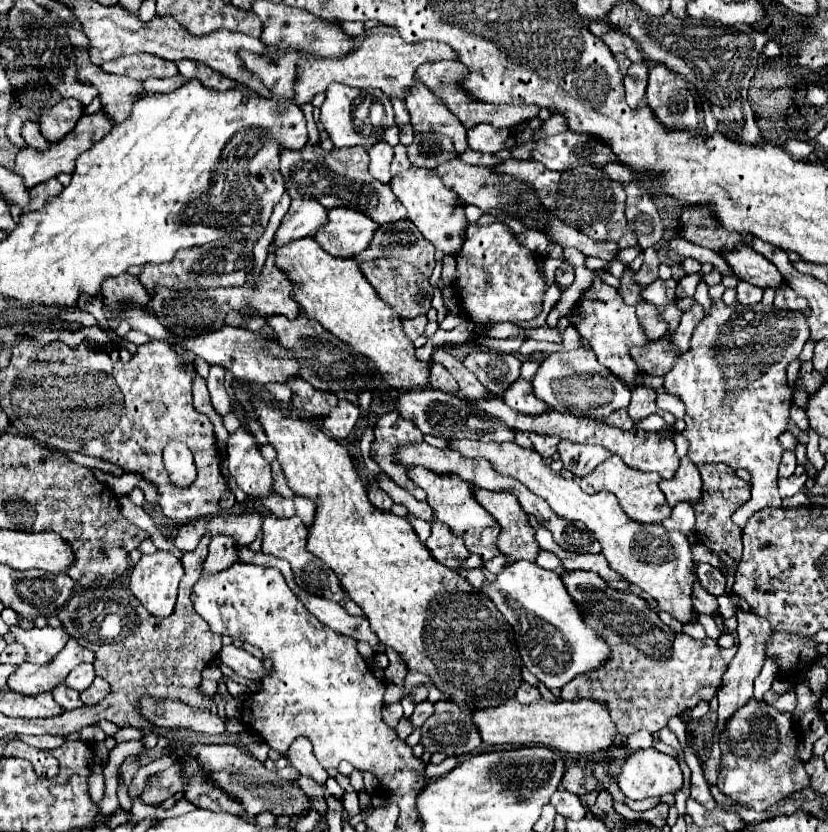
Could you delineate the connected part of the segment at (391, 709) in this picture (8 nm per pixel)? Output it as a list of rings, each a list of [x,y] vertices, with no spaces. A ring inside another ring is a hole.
[[[394,703],[394,705],[386,705],[382,712],[382,718],[388,727],[396,729],[398,721],[402,717],[402,705],[400,703]]]

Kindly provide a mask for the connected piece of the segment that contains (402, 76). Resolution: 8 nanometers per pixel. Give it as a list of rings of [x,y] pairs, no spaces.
[[[374,27],[368,29],[352,49],[352,53],[340,59],[316,59],[302,57],[296,81],[296,103],[304,105],[314,99],[316,93],[324,93],[330,83],[344,83],[358,89],[382,89],[388,97],[406,99],[406,91],[410,91],[412,83],[416,83],[416,69],[424,63],[434,63],[442,59],[458,59],[458,53],[450,49],[450,45],[440,41],[422,41],[422,43],[406,43],[394,27]]]

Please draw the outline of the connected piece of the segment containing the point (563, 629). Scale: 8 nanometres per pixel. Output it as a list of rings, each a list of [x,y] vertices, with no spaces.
[[[522,559],[506,565],[494,581],[486,579],[480,589],[496,603],[520,637],[518,651],[528,671],[548,689],[560,689],[576,675],[596,669],[608,659],[610,649],[606,641],[582,621],[580,611],[562,585],[560,571],[548,571],[534,561]]]

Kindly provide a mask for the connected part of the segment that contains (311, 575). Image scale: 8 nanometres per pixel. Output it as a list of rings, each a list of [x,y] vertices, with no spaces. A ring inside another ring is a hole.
[[[264,515],[264,523],[262,523],[262,553],[286,559],[290,563],[294,575],[298,577],[298,581],[300,581],[300,575],[302,575],[304,585],[302,583],[298,583],[298,585],[304,587],[308,593],[320,595],[320,597],[330,599],[334,603],[342,603],[344,601],[344,589],[340,587],[338,577],[316,555],[310,555],[310,551],[306,549],[306,535],[308,535],[306,525],[298,517],[284,519],[284,517],[276,517],[276,515]]]

